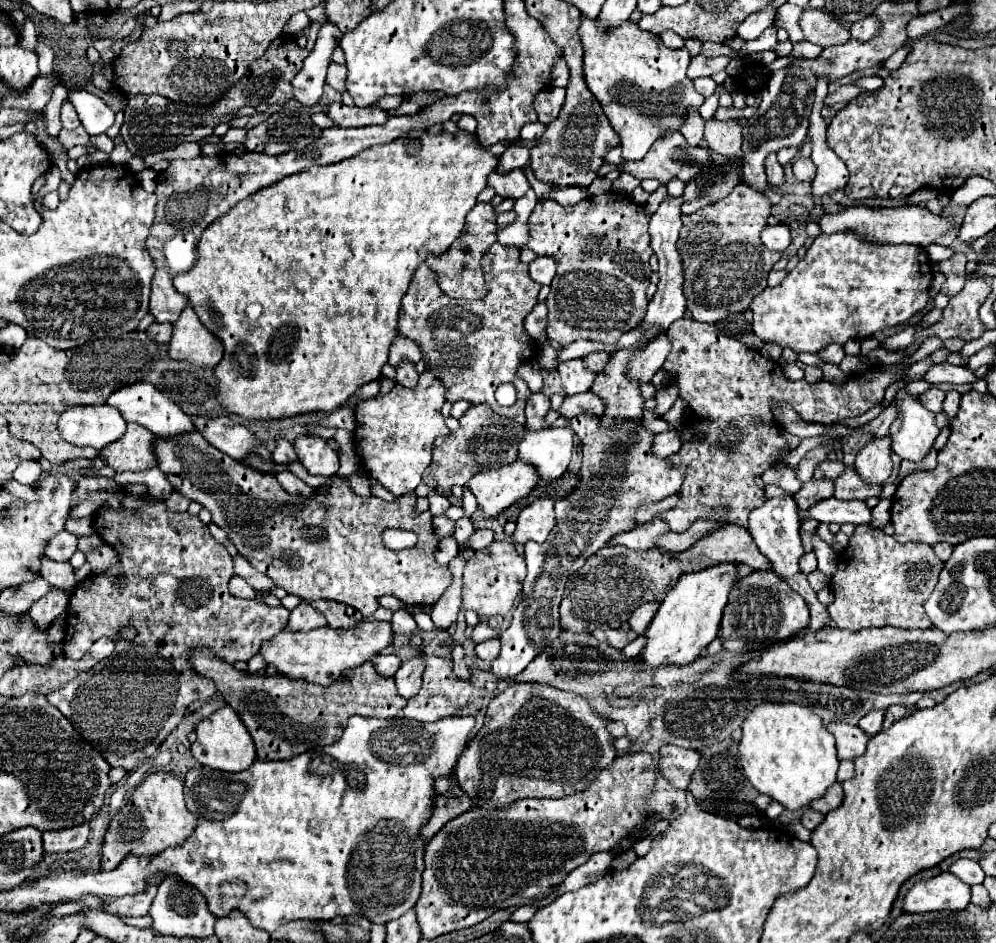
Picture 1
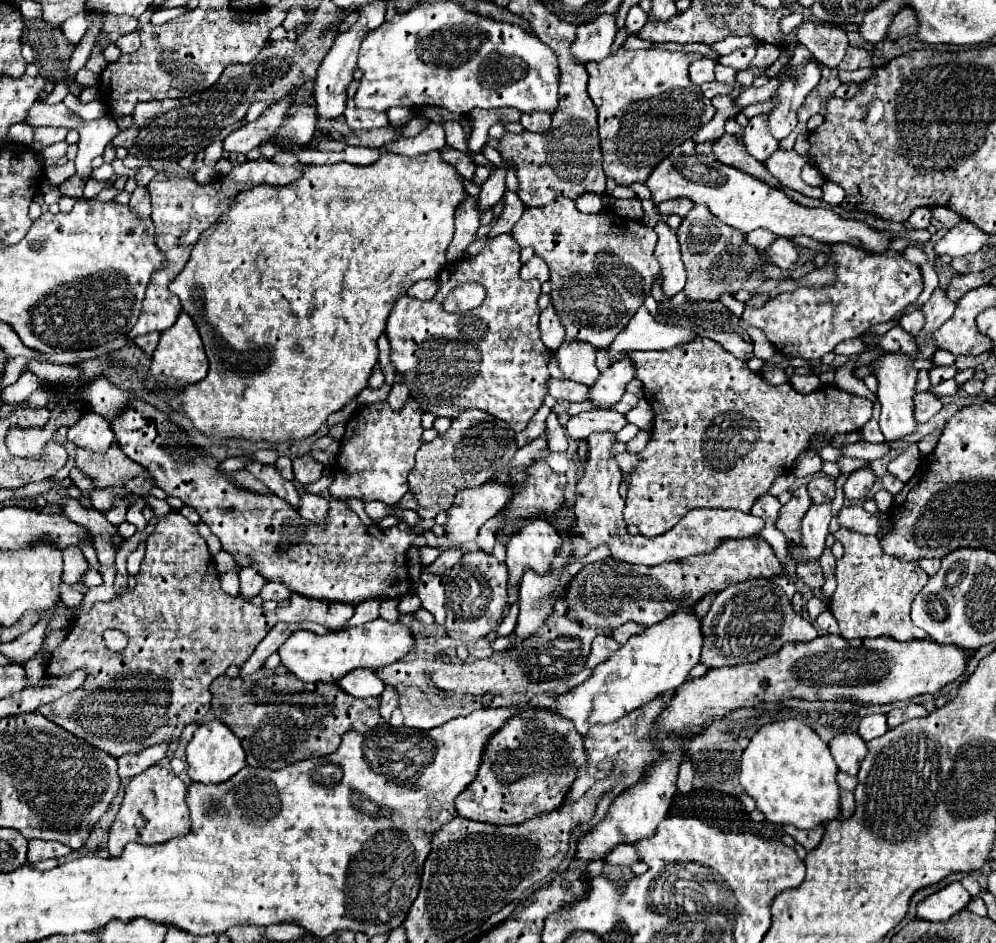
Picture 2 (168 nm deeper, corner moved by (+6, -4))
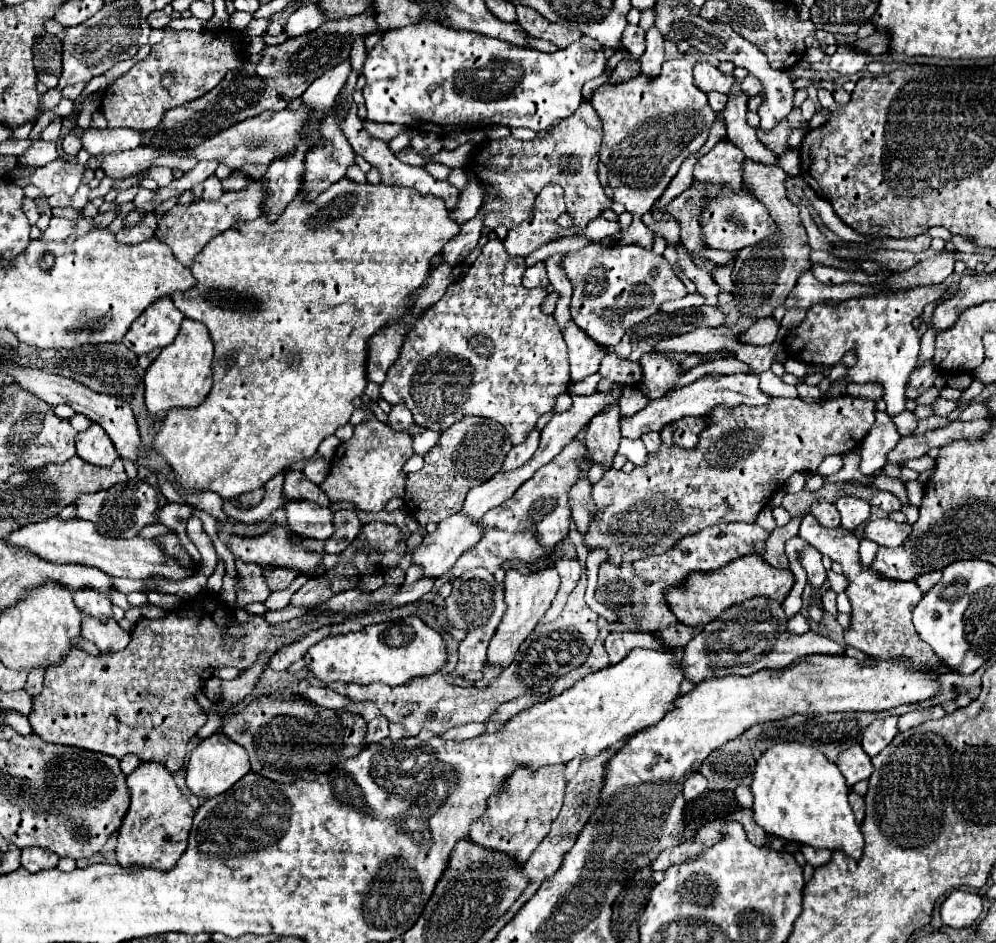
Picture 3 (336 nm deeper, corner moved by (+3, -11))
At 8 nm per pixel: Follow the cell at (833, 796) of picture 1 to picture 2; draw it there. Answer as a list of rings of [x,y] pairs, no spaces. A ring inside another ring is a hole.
[[[840,790],[840,818],[846,820],[854,814],[854,794]]]

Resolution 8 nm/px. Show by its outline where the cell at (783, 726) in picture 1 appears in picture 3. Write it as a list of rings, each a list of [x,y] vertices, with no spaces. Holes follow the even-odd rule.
[[[777,743],[767,749],[761,759],[757,761],[751,791],[755,797],[753,803],[753,821],[763,827],[769,835],[795,841],[801,845],[811,845],[815,849],[829,849],[829,851],[845,851],[845,855],[853,859],[861,859],[863,855],[863,835],[861,827],[855,821],[851,805],[847,801],[849,787],[845,785],[845,777],[831,763],[821,751],[803,745],[803,743]]]

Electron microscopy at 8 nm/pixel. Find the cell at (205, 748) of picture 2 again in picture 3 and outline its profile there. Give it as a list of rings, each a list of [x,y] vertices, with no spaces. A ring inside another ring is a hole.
[[[217,731],[211,737],[203,739],[191,751],[185,779],[187,779],[187,787],[193,795],[197,795],[199,799],[211,799],[215,795],[225,793],[227,789],[231,789],[249,771],[251,771],[251,765],[249,765],[249,757],[247,757],[245,749],[241,749],[235,741],[229,741],[229,737],[225,737],[225,733]]]

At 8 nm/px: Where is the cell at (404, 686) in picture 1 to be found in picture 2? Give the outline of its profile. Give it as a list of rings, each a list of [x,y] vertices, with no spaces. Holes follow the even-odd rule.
[[[386,686],[384,692],[382,692],[380,696],[382,696],[382,702],[380,702],[380,714],[382,714],[382,718],[388,722],[392,710],[398,706],[398,690],[394,690],[392,686]]]

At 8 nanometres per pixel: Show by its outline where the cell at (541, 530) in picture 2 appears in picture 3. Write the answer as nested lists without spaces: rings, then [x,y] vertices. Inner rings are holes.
[[[555,567],[537,571],[537,573],[529,573],[529,575],[523,575],[523,573],[515,571],[515,569],[507,571],[507,577],[505,577],[505,603],[507,603],[507,611],[505,611],[503,621],[497,627],[491,643],[489,643],[487,663],[491,667],[503,669],[505,665],[513,663],[513,657],[515,657],[519,645],[525,641],[525,637],[529,637],[529,633],[535,629],[539,619],[549,609],[555,593],[557,593],[557,587],[559,587],[559,573],[557,573]]]

